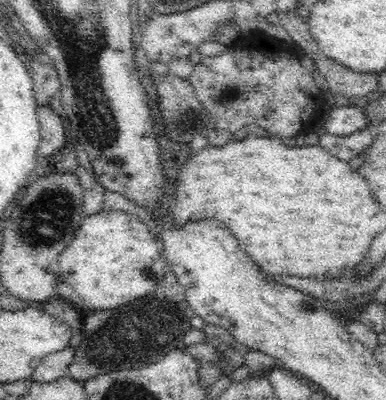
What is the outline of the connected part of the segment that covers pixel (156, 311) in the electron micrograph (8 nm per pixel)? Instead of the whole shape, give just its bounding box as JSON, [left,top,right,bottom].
[68,266,195,382]

